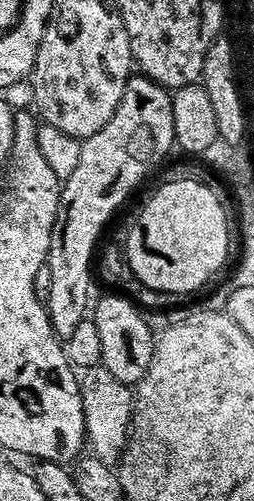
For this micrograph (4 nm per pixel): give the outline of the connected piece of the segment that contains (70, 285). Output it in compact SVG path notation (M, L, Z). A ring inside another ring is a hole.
M132 75L131 81L127 83L125 98L119 107L119 115L115 117L112 124L105 126L105 130L98 132L82 147L80 166L73 176L66 180L63 188L65 215L61 220L61 238L56 239L49 257L49 276L51 272L49 315L56 333L63 338L70 338L74 331L92 315L93 301L96 299L95 284L97 285L96 277L93 275L93 265L100 251L99 239L102 238L107 223L126 206L127 199L158 170L159 164L166 162L171 148L176 147L172 93L147 76Z

